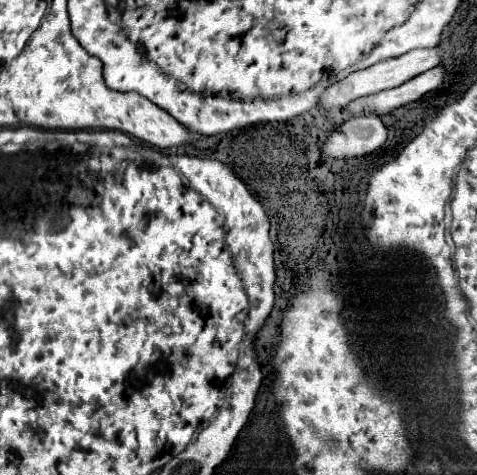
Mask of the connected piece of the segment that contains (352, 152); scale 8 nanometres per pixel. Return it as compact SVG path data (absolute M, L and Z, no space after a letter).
M355 116L351 120L347 120L345 124L341 124L341 128L337 132L331 132L331 136L327 138L323 152L327 156L333 158L357 158L357 156L367 156L371 152L375 152L377 148L381 148L387 140L387 130L381 122L381 118L377 116Z

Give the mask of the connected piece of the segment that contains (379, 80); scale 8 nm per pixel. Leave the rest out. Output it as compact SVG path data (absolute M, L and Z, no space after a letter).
M419 48L419 50L413 50L413 52L407 52L405 56L399 56L397 60L383 60L381 64L375 64L371 68L365 68L361 72L353 72L349 74L345 80L333 84L331 88L327 88L319 100L319 104L325 108L325 106L347 106L349 102L353 102L355 98L361 98L361 96L369 96L369 94L377 94L381 90L387 90L387 88L395 88L395 86L401 86L405 84L407 80L423 74L425 70L431 70L435 66L439 66L443 62L443 56L441 56L441 50L439 48Z

